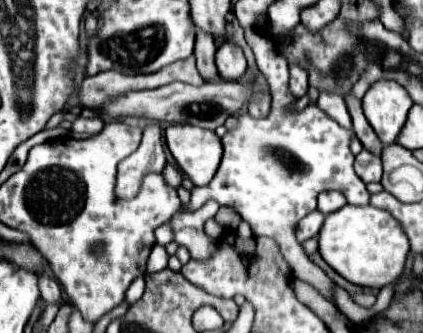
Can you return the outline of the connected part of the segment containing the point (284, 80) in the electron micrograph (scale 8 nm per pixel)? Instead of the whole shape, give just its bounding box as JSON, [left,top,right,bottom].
[182,32,370,304]

